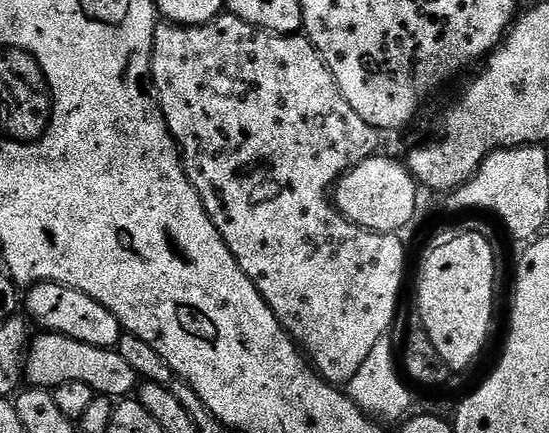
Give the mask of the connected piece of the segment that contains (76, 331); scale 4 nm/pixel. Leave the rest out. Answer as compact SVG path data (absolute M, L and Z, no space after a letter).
M39 282L28 287L26 296L23 298L23 310L34 323L41 325L40 329L45 332L62 334L71 340L79 340L83 344L91 344L99 348L116 347L117 341L122 336L119 320L103 304L91 300L83 292L79 292L70 286L61 286L57 282Z

